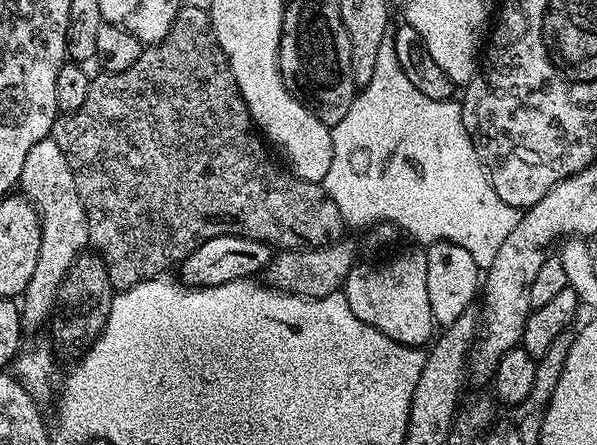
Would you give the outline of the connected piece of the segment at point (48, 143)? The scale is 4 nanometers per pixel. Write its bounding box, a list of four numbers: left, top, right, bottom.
[18,137,88,327]

